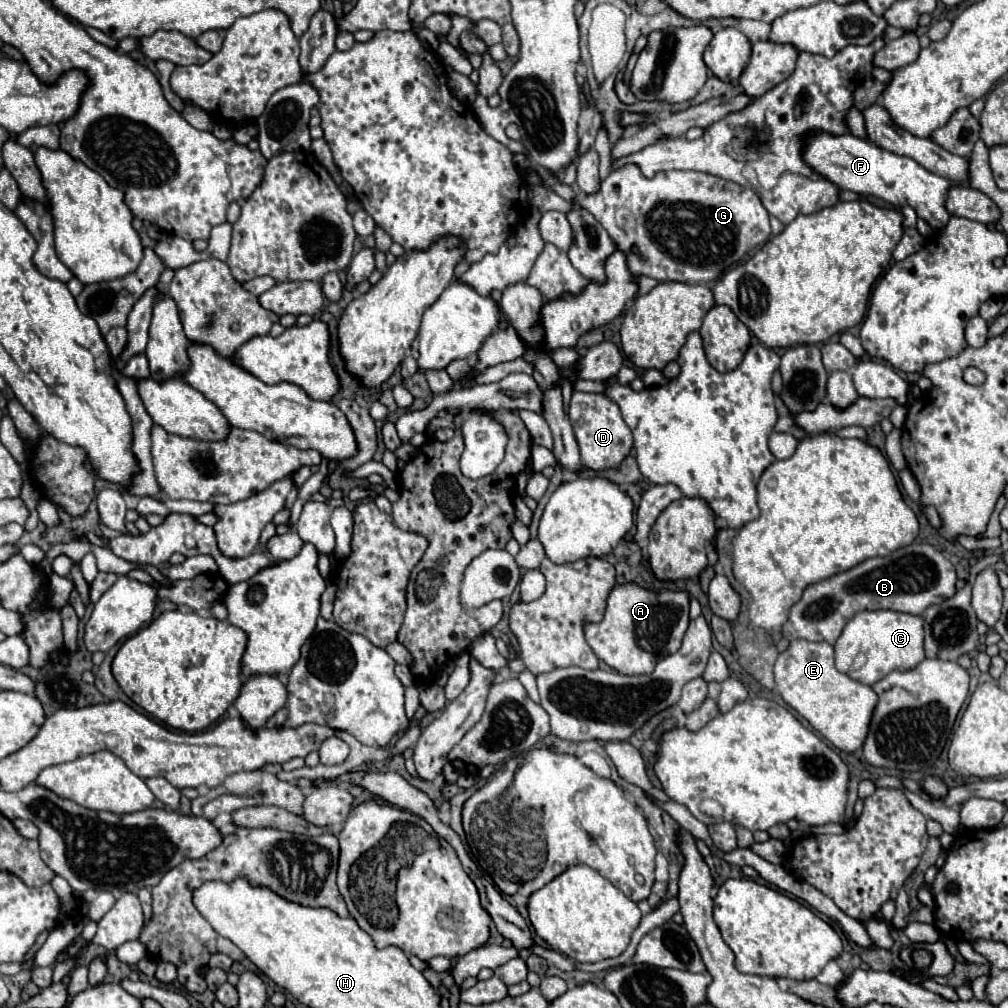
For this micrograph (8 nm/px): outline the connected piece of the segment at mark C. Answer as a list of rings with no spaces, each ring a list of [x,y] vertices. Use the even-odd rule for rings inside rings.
[[[862,611],[854,615],[842,635],[838,637],[834,651],[836,651],[836,669],[846,673],[848,677],[864,683],[874,685],[890,671],[908,671],[914,669],[920,661],[924,661],[924,631],[922,631],[922,617],[898,613],[898,611]],[[858,653],[866,655],[866,663],[858,671],[850,671],[850,665]]]

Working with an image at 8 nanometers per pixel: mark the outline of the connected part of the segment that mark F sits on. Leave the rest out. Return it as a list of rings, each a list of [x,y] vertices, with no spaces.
[[[824,133],[810,135],[806,137],[804,145],[804,161],[842,189],[878,197],[892,207],[910,205],[916,211],[916,215],[924,219],[934,231],[942,231],[950,219],[950,213],[946,211],[946,199],[952,183],[924,169],[914,159],[886,151],[874,145],[872,141],[854,137],[850,133],[840,137]]]

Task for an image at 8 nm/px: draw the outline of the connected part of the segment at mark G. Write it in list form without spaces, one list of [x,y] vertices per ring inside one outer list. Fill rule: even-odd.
[[[628,163],[614,169],[600,183],[596,193],[584,195],[580,207],[590,211],[608,231],[614,245],[626,253],[626,265],[632,275],[646,275],[658,281],[710,283],[730,269],[730,265],[740,263],[750,249],[764,245],[770,237],[768,211],[752,189],[700,171],[658,171],[648,179],[634,163]],[[632,247],[636,247],[638,253],[632,253]]]

